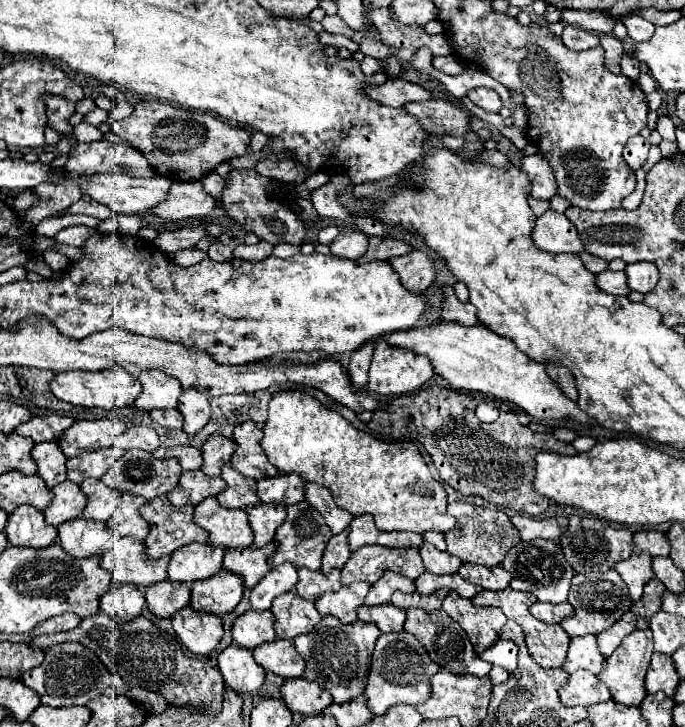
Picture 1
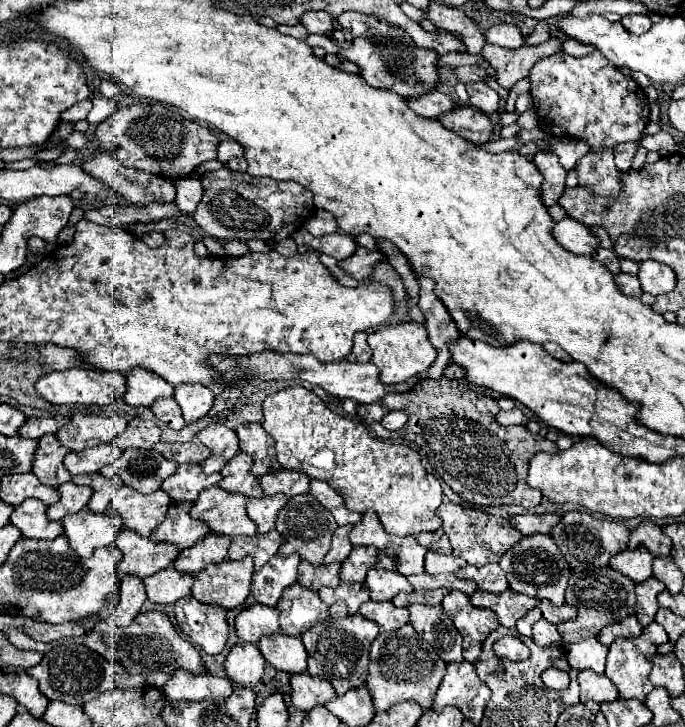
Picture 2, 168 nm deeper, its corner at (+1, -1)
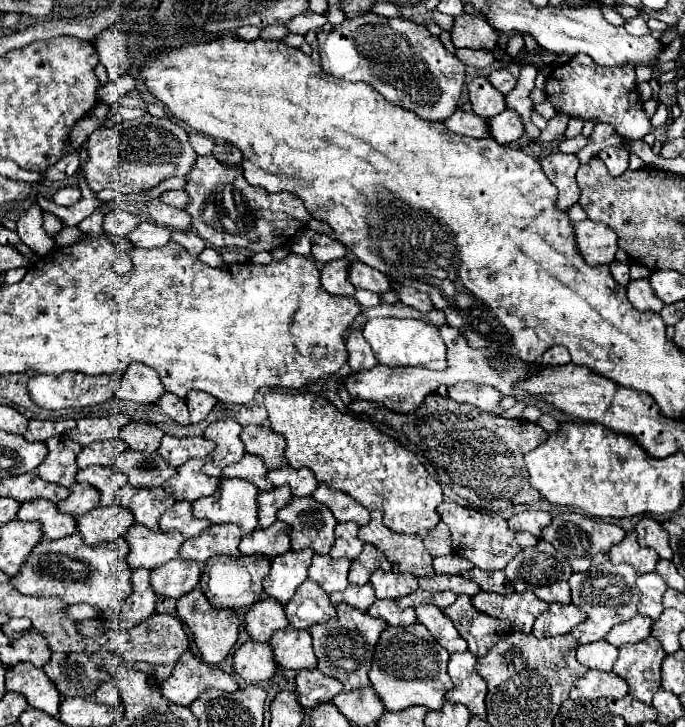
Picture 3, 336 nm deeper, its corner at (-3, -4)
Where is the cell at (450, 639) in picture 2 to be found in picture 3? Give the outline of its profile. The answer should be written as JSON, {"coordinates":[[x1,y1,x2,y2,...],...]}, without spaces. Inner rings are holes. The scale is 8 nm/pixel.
{"coordinates":[[418,605,416,607,418,621,426,625,432,637,448,651,448,653,462,653,466,651,466,641,456,631,454,623,436,607,436,605]]}

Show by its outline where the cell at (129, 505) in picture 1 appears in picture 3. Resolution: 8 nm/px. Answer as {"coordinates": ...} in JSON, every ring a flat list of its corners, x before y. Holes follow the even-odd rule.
{"coordinates":[[124,485,116,491,118,505,124,505,132,511,134,521,148,529,158,529,158,517,170,509,176,501,170,493,160,489,136,489,132,485]]}

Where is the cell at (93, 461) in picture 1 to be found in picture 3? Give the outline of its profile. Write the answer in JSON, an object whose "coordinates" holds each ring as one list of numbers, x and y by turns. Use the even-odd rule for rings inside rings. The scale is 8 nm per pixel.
{"coordinates":[[112,439,112,441,102,441,102,443,92,443,88,447,84,447,76,461,78,461,78,469,84,469,84,467,90,467,90,465,102,465,102,467,112,467,114,465,114,459,126,451,126,445,124,441,120,439]]}

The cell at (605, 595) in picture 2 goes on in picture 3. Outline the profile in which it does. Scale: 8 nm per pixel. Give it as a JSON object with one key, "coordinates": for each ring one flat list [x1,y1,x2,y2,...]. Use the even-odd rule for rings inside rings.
{"coordinates":[[610,561,598,565,594,571,588,573,572,573,568,585,572,589,572,603,580,605,582,611,588,615,582,625,572,629,572,635,578,639,580,645,604,639,604,635,618,623,630,621,638,611,640,593,636,587,636,571,630,565,612,565]]}

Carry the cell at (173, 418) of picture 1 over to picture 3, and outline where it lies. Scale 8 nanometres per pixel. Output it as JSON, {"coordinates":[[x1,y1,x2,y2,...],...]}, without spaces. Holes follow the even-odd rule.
{"coordinates":[[166,391,166,393,160,397,158,405,160,405,160,409,162,409,168,417,172,417,176,423,180,423,180,425,188,425,188,423,190,423,190,419,188,419,188,409,186,409,184,399,180,399,180,397,176,397,176,395,172,395,172,393]]}

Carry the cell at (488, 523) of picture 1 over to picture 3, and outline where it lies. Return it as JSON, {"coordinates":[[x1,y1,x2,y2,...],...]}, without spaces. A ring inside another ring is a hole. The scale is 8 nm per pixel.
{"coordinates":[[443,501,438,506,441,521,450,527,454,553,472,561,478,569,496,571,504,569,508,561,524,547,536,545,536,537,530,533,514,533,508,529,510,513,488,513,488,509,472,509,472,505,456,505,456,501]]}

